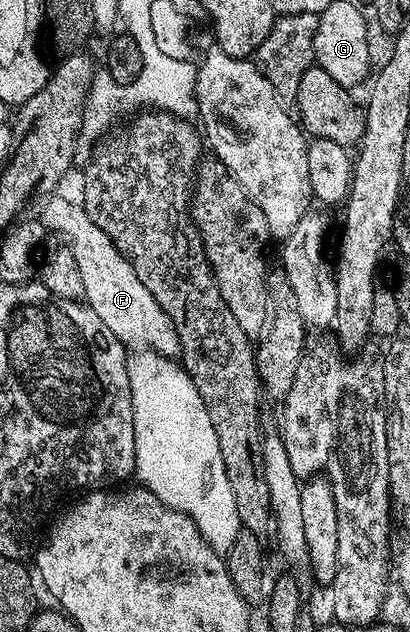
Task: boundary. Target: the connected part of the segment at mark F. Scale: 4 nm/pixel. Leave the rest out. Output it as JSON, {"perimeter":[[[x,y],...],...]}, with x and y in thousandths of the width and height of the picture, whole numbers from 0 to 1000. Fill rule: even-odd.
{"perimeter":[[[127,312],[107,324],[102,348],[110,364],[132,367],[173,388],[180,416],[190,416],[190,435],[200,435],[202,475],[278,524],[278,530],[305,549],[349,549],[373,559],[420,568],[439,557],[439,538],[420,506],[405,492],[356,460],[346,441],[327,435],[327,422],[278,391],[268,372],[210,340],[202,323],[163,318],[156,312]]]}

